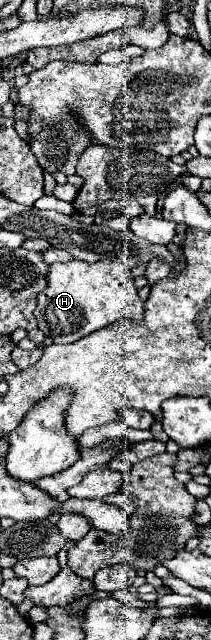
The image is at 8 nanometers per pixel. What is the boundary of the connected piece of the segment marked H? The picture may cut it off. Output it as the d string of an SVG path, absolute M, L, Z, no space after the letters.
M76 260L58 262L50 266L46 274L48 286L38 294L38 304L34 316L38 320L38 328L54 340L54 344L70 344L76 342L112 322L122 318L142 320L144 302L138 296L134 286L131 269L116 260L102 260L96 264Z

